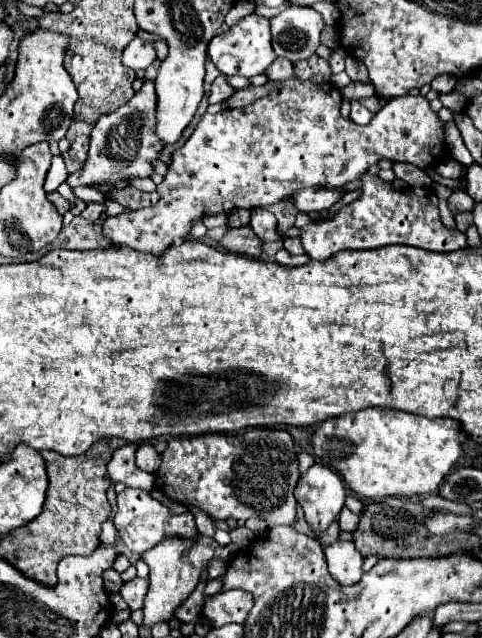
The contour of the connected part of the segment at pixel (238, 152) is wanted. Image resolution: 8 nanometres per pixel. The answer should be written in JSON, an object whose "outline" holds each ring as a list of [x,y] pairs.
{"outline":[[[276,58],[266,74],[268,80],[282,82],[282,90],[278,94],[268,94],[246,108],[226,108],[218,114],[206,112],[188,142],[172,154],[168,172],[162,184],[158,184],[160,202],[156,206],[120,216],[108,216],[104,220],[102,234],[112,246],[128,246],[138,252],[162,256],[172,246],[174,238],[186,238],[192,226],[206,216],[230,214],[238,208],[268,208],[306,186],[340,188],[360,178],[372,164],[378,164],[384,158],[392,162],[408,162],[422,170],[448,158],[448,146],[444,144],[446,122],[438,118],[424,96],[402,96],[388,100],[384,108],[372,116],[370,124],[358,126],[340,116],[342,96],[330,82],[314,84],[294,78],[292,62],[286,58]]]}

